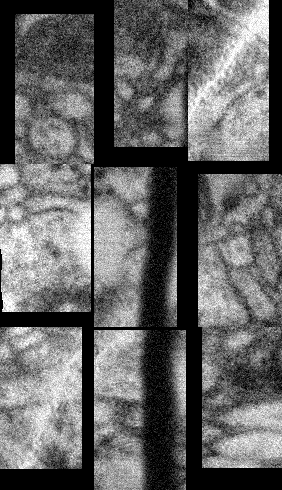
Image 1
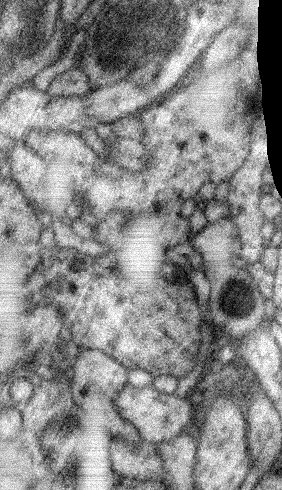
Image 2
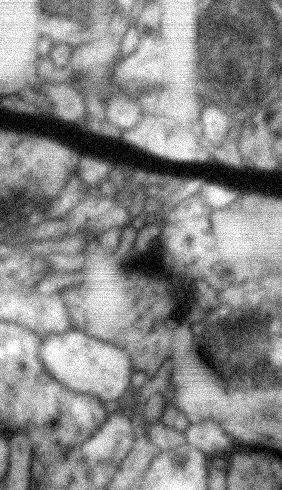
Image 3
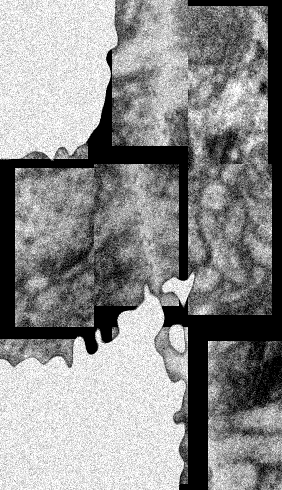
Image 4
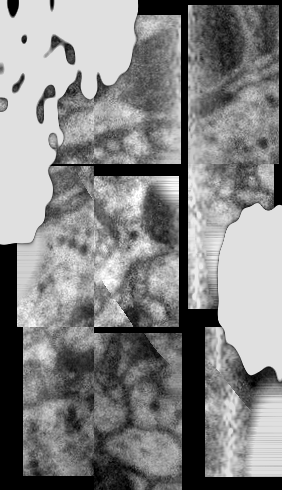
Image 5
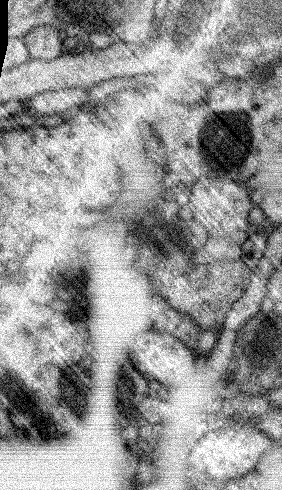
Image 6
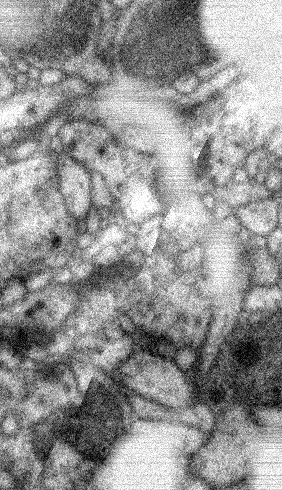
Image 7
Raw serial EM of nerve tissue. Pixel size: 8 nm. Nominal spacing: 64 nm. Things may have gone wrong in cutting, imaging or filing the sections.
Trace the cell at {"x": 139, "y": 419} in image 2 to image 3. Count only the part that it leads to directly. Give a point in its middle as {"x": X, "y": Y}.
{"x": 80, "y": 362}

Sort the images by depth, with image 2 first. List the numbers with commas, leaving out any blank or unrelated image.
2, 7, 6, 5, 4, 1, 3

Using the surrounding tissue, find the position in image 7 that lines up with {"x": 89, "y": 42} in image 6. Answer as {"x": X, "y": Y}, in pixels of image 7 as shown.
{"x": 39, "y": 77}

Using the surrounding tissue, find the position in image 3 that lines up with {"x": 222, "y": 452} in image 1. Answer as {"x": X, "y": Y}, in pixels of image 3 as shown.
{"x": 184, "y": 440}

